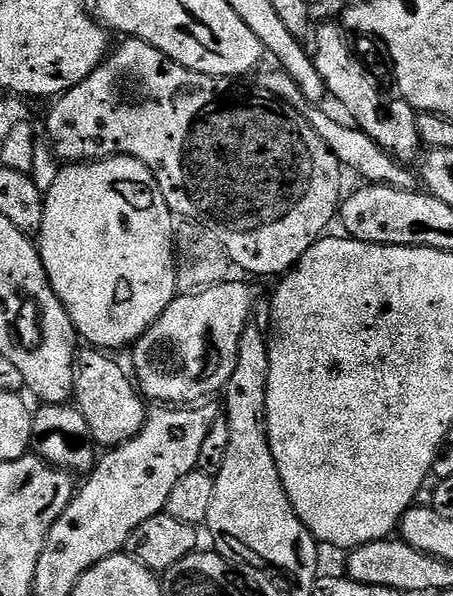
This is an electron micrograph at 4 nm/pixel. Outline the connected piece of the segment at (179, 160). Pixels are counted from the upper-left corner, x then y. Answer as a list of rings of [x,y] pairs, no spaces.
[[[127,38],[110,49],[108,55],[104,56],[103,63],[98,64],[77,86],[73,86],[68,92],[54,101],[51,113],[47,116],[47,140],[51,143],[51,148],[55,151],[55,156],[59,162],[83,162],[93,160],[105,160],[109,156],[131,156],[135,160],[140,160],[153,174],[165,202],[171,207],[172,213],[183,220],[193,220],[197,224],[203,224],[215,237],[221,246],[225,246],[227,259],[232,265],[244,268],[247,272],[252,272],[255,276],[275,276],[282,277],[291,271],[298,264],[299,259],[316,244],[320,238],[328,231],[327,228],[336,219],[341,203],[341,191],[339,187],[343,184],[344,173],[335,155],[328,150],[325,142],[317,138],[313,126],[305,122],[297,110],[293,110],[285,102],[281,102],[275,96],[270,96],[265,90],[257,86],[251,88],[247,82],[236,82],[231,78],[216,78],[206,76],[200,72],[189,70],[177,62],[173,62],[161,50],[149,46],[143,40]]]

